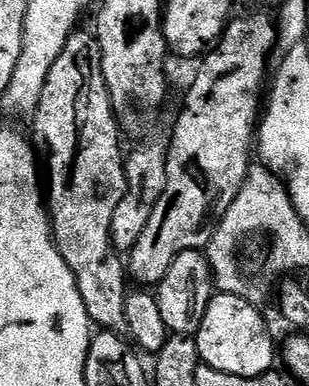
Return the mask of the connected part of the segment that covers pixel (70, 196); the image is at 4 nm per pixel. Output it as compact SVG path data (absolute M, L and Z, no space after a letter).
M91 32L72 34L62 55L54 62L46 76L42 97L34 112L36 129L44 133L48 140L48 177L46 173L46 205L50 210L52 237L56 240L66 267L78 283L78 291L86 303L86 315L93 326L101 330L116 333L119 337L128 337L124 300L130 292L130 278L126 272L126 261L112 248L112 220L118 203L126 191L125 150L120 150L122 130L116 122L116 112L112 110L112 100L102 73L102 55L96 46L96 38Z

